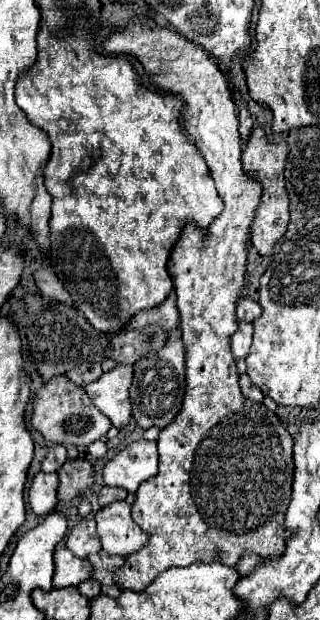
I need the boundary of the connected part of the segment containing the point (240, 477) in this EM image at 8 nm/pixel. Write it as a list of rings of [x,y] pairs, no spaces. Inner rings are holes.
[[[130,24],[122,34],[104,40],[102,46],[110,54],[134,54],[136,58],[140,58],[142,66],[152,76],[158,88],[184,98],[186,106],[190,108],[190,118],[184,118],[186,132],[192,136],[200,154],[204,156],[212,180],[216,182],[218,194],[224,200],[224,210],[212,220],[208,228],[202,230],[200,226],[196,226],[196,222],[186,222],[168,260],[168,272],[172,276],[178,296],[176,306],[180,312],[180,330],[186,354],[186,394],[178,418],[174,418],[174,422],[160,432],[160,472],[156,478],[142,482],[136,492],[136,502],[132,506],[132,518],[144,532],[150,534],[150,542],[138,554],[130,554],[126,558],[126,564],[114,574],[114,580],[122,590],[138,592],[148,588],[160,572],[172,566],[190,566],[194,562],[214,560],[226,566],[236,566],[238,558],[246,550],[256,552],[264,558],[284,554],[286,538],[290,538],[290,530],[284,528],[284,512],[290,502],[294,462],[290,432],[284,428],[280,418],[264,404],[256,404],[244,398],[238,386],[240,374],[230,352],[230,336],[238,330],[236,302],[242,296],[246,284],[244,274],[250,224],[258,208],[262,186],[250,180],[242,170],[238,116],[228,82],[218,64],[210,60],[206,50],[168,28],[160,28],[158,24]],[[190,472],[194,472],[194,498],[190,486]]]

